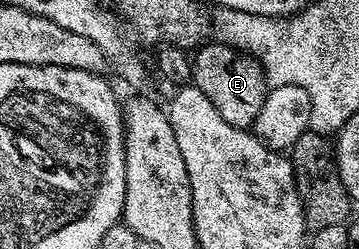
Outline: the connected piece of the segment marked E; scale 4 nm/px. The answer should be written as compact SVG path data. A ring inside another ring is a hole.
M218 41L204 42L194 52L190 82L197 89L201 89L205 97L209 97L213 109L217 109L217 113L221 113L221 117L225 117L229 125L244 129L254 124L257 113L261 113L261 105L269 90L269 84L258 59L244 55L235 47Z

